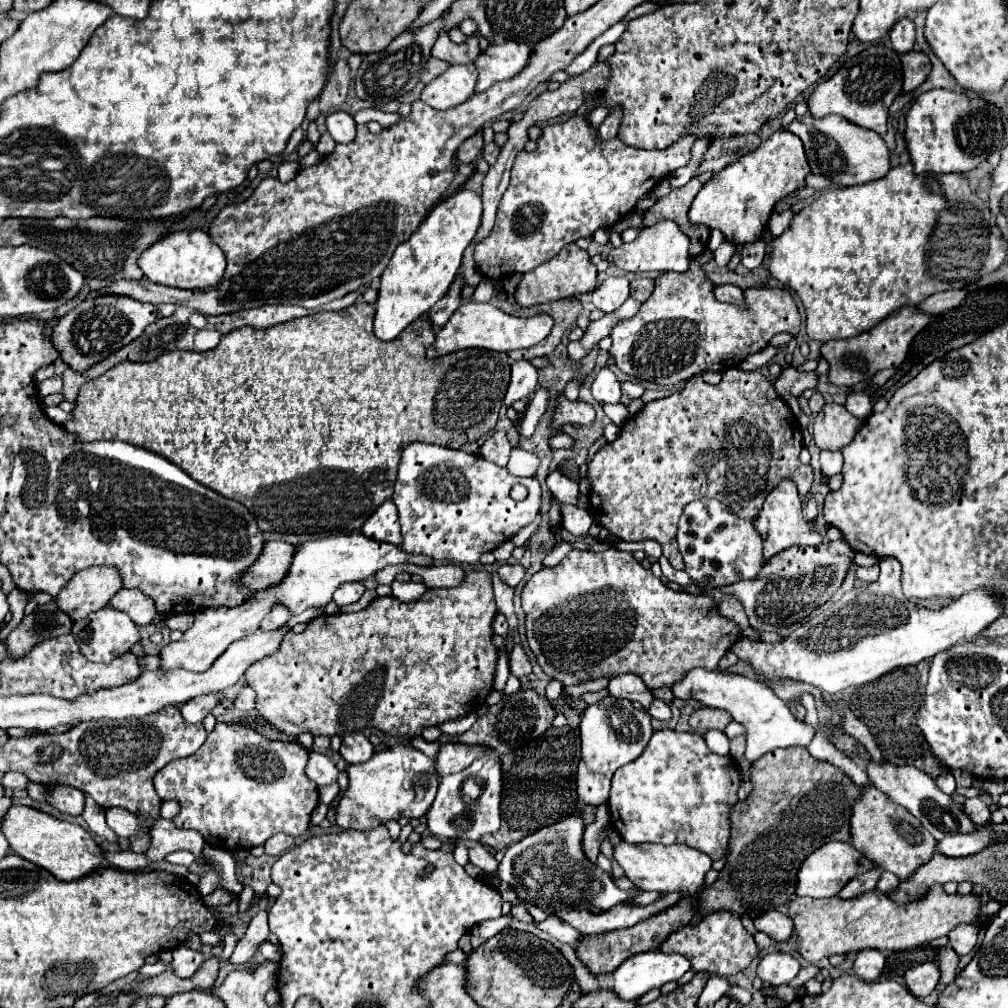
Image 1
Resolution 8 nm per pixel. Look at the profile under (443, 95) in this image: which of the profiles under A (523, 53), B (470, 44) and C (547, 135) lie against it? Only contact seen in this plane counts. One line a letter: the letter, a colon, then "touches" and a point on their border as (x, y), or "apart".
A: touches (476, 76)
B: touches (461, 63)
C: apart

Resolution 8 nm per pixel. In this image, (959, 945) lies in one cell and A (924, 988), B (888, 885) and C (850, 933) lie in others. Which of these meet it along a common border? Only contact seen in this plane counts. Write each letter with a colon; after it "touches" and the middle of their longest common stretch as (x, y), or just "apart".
A: apart
B: apart
C: touches (960, 924)

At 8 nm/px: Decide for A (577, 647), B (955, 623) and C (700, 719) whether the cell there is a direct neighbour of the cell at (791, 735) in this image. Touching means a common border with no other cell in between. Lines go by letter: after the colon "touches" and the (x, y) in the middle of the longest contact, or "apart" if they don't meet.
A: touches (694, 668)
B: touches (764, 685)
C: touches (720, 708)

